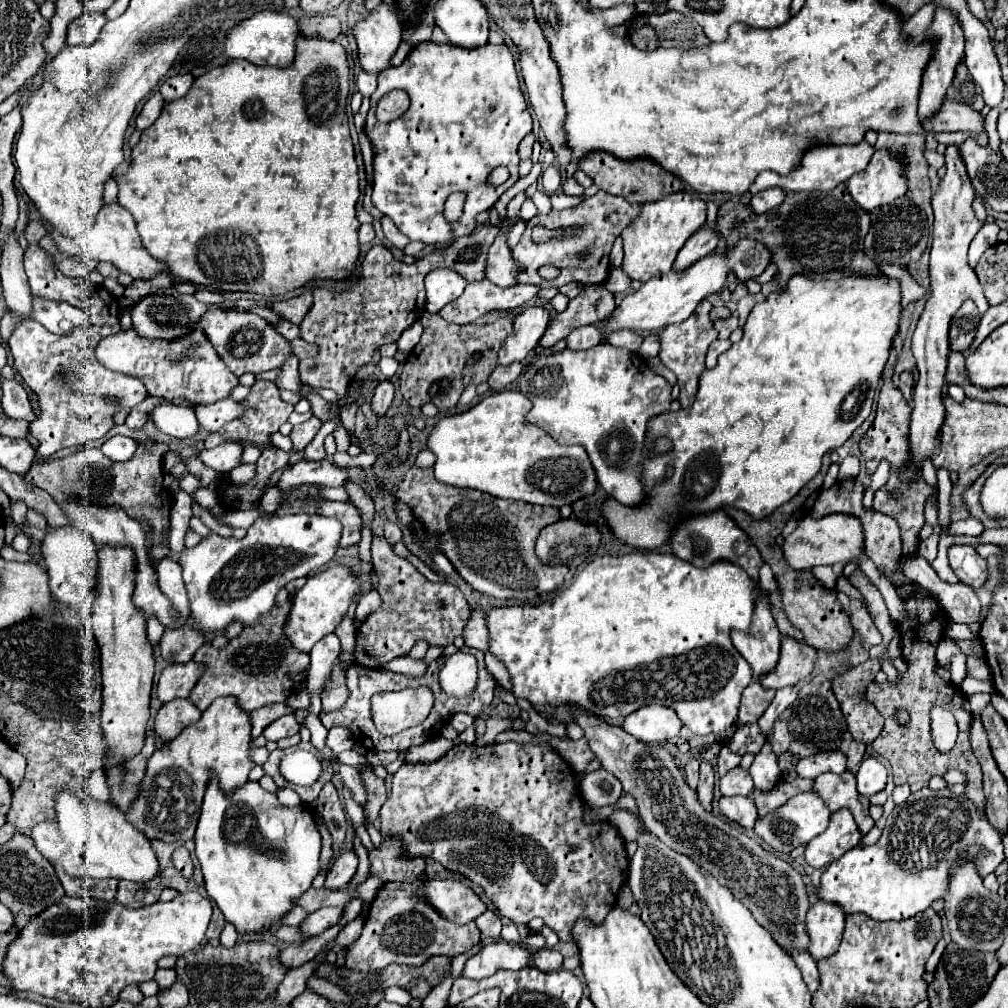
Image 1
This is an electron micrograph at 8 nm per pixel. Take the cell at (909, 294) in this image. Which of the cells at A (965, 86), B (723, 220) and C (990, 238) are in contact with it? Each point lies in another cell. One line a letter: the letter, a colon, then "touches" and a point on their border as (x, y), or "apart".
A: apart
B: touches (880, 269)
C: apart

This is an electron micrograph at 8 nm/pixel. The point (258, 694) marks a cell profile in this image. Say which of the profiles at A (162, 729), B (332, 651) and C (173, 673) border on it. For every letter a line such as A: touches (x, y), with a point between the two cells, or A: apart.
A: touches (195, 705)
B: touches (309, 662)
C: touches (200, 674)

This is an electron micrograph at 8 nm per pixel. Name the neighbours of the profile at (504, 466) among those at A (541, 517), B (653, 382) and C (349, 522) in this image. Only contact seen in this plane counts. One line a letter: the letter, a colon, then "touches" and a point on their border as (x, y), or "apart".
A: touches (490, 494)
B: touches (551, 436)
C: apart

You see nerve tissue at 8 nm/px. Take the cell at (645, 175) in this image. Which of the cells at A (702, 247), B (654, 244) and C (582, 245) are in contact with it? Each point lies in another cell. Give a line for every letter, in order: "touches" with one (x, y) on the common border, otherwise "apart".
A: apart
B: touches (662, 196)
C: touches (621, 196)

